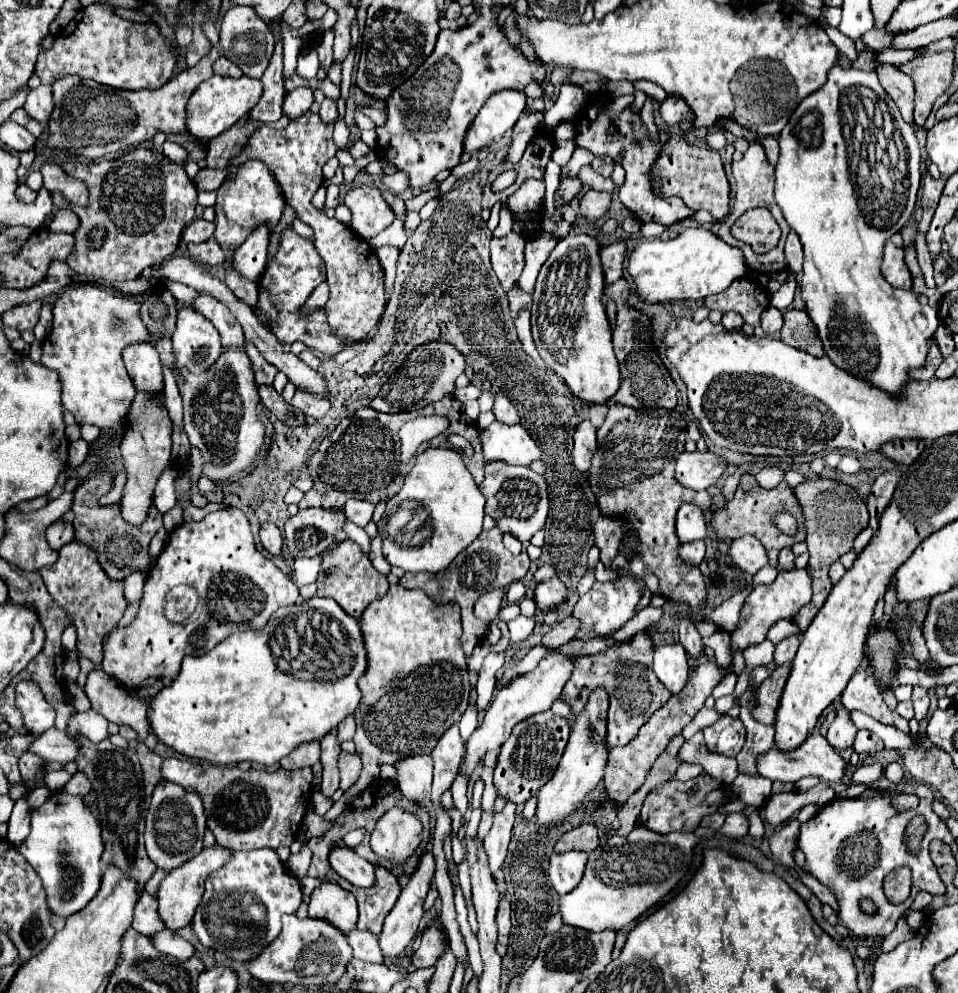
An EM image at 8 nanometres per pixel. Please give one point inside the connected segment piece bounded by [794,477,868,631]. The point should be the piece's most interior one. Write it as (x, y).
(834, 514)

